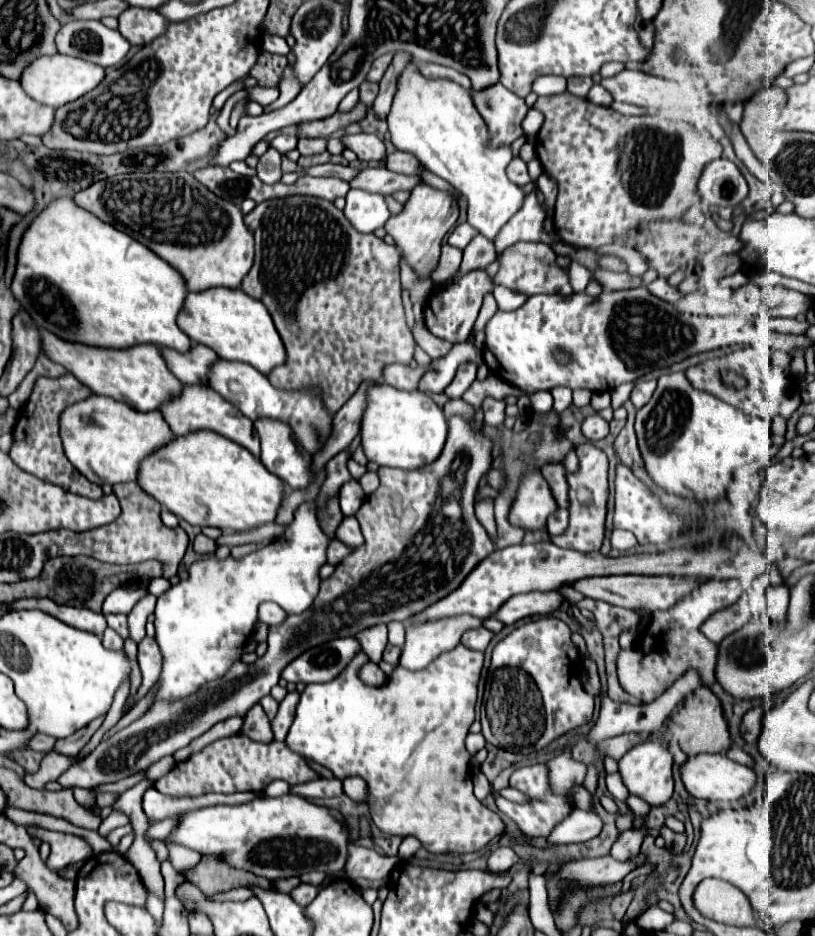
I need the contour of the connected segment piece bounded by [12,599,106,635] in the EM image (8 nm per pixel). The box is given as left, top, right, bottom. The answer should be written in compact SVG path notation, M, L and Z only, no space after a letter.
M20 599L12 603L12 609L40 609L64 621L66 625L72 625L76 629L90 631L96 635L102 635L106 629L106 619L102 613L94 613L90 609L80 609L70 605L58 605L52 599Z

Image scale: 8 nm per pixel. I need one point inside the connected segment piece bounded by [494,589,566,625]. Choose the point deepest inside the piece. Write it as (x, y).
(538, 602)

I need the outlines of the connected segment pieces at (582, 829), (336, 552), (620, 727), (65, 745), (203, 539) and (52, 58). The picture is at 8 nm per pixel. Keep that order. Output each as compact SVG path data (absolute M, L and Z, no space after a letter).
M574 809L562 823L558 823L548 835L550 843L580 843L598 837L602 831L602 819L596 811Z
M332 539L330 545L328 545L328 551L326 551L326 559L330 565L336 565L344 555L348 555L352 549L346 549L342 547L342 543L338 543L338 539Z
M688 671L684 677L680 677L664 695L660 695L660 699L652 701L652 703L646 703L646 705L626 705L626 703L616 703L612 699L608 699L608 695L602 693L602 685L598 681L598 673L590 675L590 681L588 685L584 687L590 695L594 697L602 697L602 709L600 709L600 719L598 723L592 727L590 731L590 737L588 741L594 743L594 741L600 741L600 739L608 739L608 737L616 737L616 735L622 735L622 733L648 733L648 735L656 735L656 739L662 739L662 727L664 727L664 719L674 711L674 707L686 697L686 693L694 691L696 687L700 685L700 679L698 679L698 673L696 671Z
M104 715L100 719L94 719L88 727L82 727L82 731L76 731L66 739L58 739L54 751L64 753L64 755L76 755L88 743L88 739L94 735L94 731L102 725L102 721L104 721Z
M200 533L200 535L196 535L196 539L194 539L194 543L192 543L192 549L194 549L194 553L200 555L200 557L202 557L202 555L212 555L212 553L218 549L218 543Z
M44 55L36 57L20 75L20 85L26 91L28 97L32 97L38 103L50 105L50 107L60 107L64 103L70 103L72 99L78 99L80 95L92 91L100 81L104 79L104 69L100 65L94 65L84 59L68 57L68 55Z

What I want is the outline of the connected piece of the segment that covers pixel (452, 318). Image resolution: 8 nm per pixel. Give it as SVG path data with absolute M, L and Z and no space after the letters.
M484 271L468 273L468 275L460 277L460 281L456 281L454 285L444 287L444 289L436 289L424 309L426 327L430 329L430 333L434 333L440 339L446 339L450 343L462 343L464 339L468 339L468 335L474 327L474 321L476 321L478 311L482 307L484 293L492 291L492 289L494 289L494 283Z

